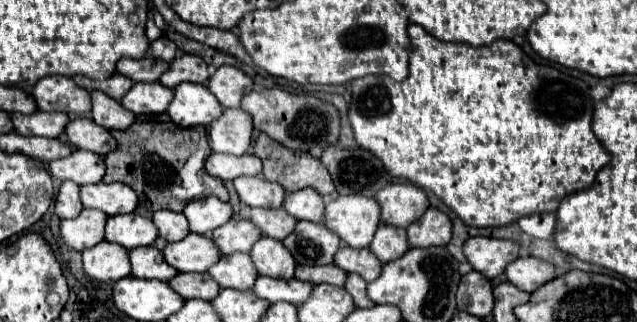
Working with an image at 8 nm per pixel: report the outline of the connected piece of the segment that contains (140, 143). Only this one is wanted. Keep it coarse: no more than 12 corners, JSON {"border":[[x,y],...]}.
{"border":[[143,115],[111,131],[103,181],[139,205],[183,211],[171,193],[183,163],[209,151],[205,133]]}

